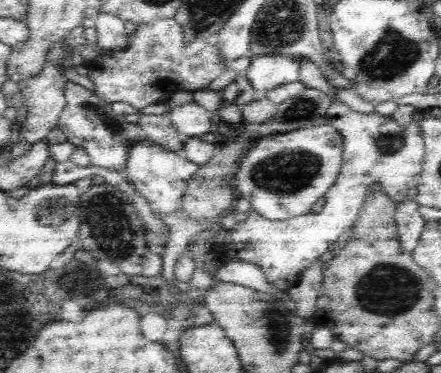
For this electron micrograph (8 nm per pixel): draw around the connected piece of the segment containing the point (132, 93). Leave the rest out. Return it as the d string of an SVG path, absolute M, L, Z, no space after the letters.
M175 18L139 24L135 34L130 36L130 46L126 50L101 50L95 60L87 62L83 59L95 94L108 105L129 103L137 110L153 103L168 103L177 90L204 90L224 70L214 37L187 44Z

